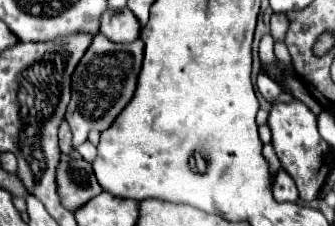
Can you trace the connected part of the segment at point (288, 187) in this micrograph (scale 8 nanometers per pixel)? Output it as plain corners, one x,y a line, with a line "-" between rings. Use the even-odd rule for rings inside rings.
279,169
277,177
275,177
273,195
277,197
277,201
299,201
297,185
295,185
293,177
289,177
289,173
285,169

